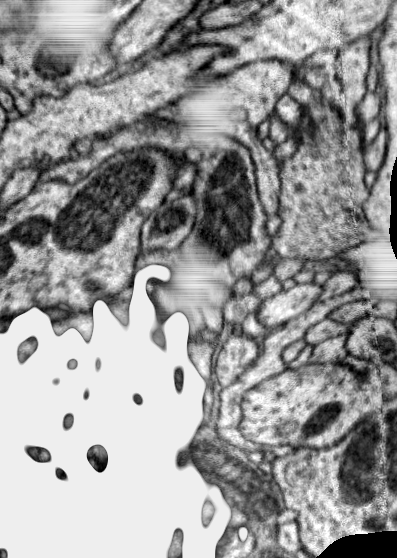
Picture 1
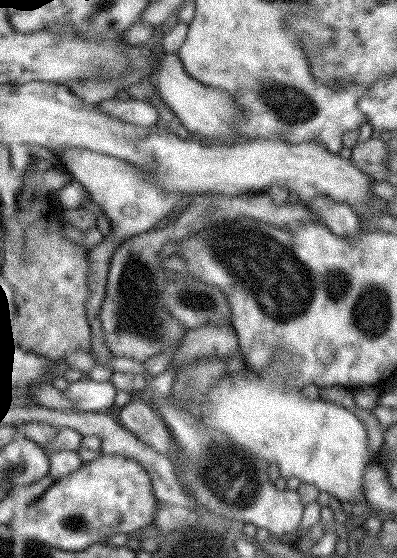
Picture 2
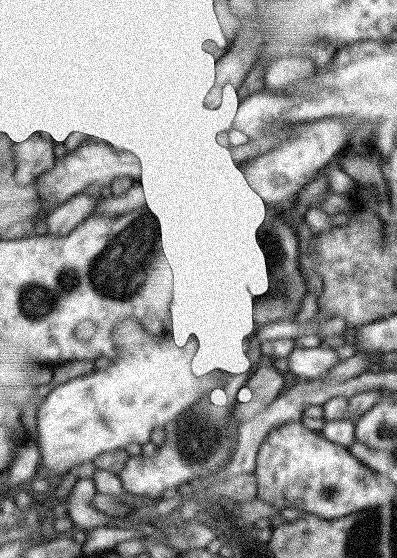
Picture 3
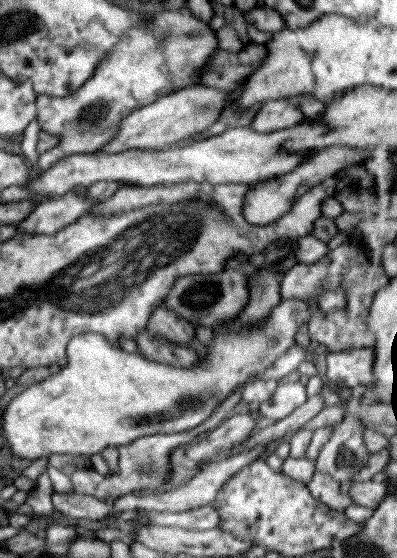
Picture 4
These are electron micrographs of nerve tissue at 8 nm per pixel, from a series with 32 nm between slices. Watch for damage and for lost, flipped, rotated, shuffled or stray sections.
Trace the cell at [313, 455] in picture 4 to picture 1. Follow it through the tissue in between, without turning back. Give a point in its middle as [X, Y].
[351, 312]

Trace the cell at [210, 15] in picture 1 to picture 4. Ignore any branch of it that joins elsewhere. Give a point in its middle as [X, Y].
[278, 115]

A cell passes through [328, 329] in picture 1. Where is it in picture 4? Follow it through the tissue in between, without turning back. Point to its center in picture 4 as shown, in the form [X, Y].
[300, 442]

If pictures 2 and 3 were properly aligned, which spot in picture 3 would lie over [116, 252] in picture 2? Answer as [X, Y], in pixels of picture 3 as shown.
[288, 226]

